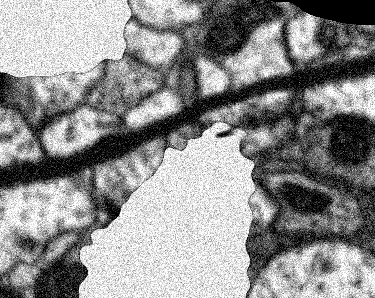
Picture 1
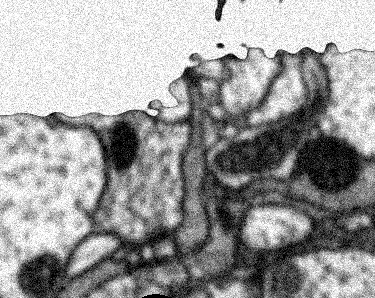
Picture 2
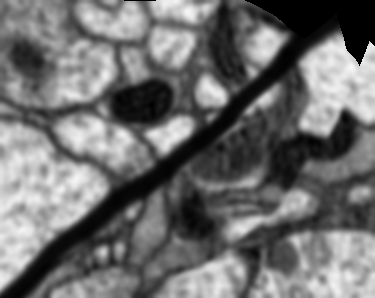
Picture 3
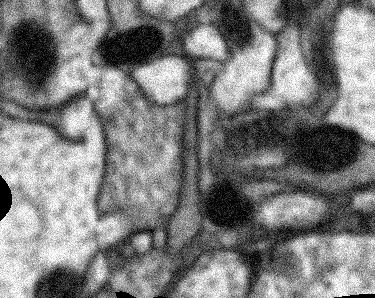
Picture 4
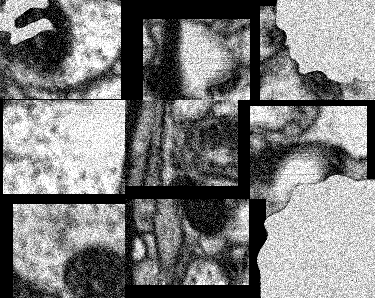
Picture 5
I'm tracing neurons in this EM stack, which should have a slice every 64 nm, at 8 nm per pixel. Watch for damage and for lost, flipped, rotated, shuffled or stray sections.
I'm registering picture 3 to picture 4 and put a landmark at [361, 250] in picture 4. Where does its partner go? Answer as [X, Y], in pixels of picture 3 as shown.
[355, 244]

